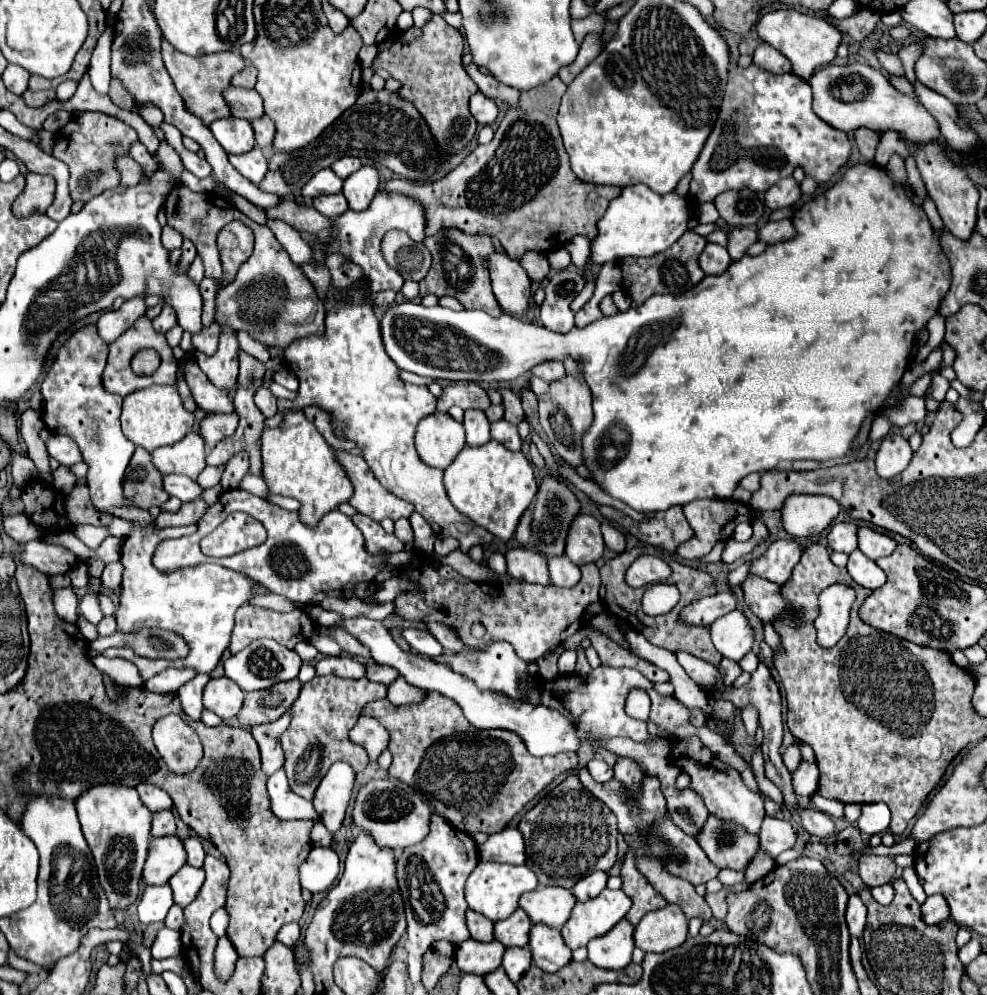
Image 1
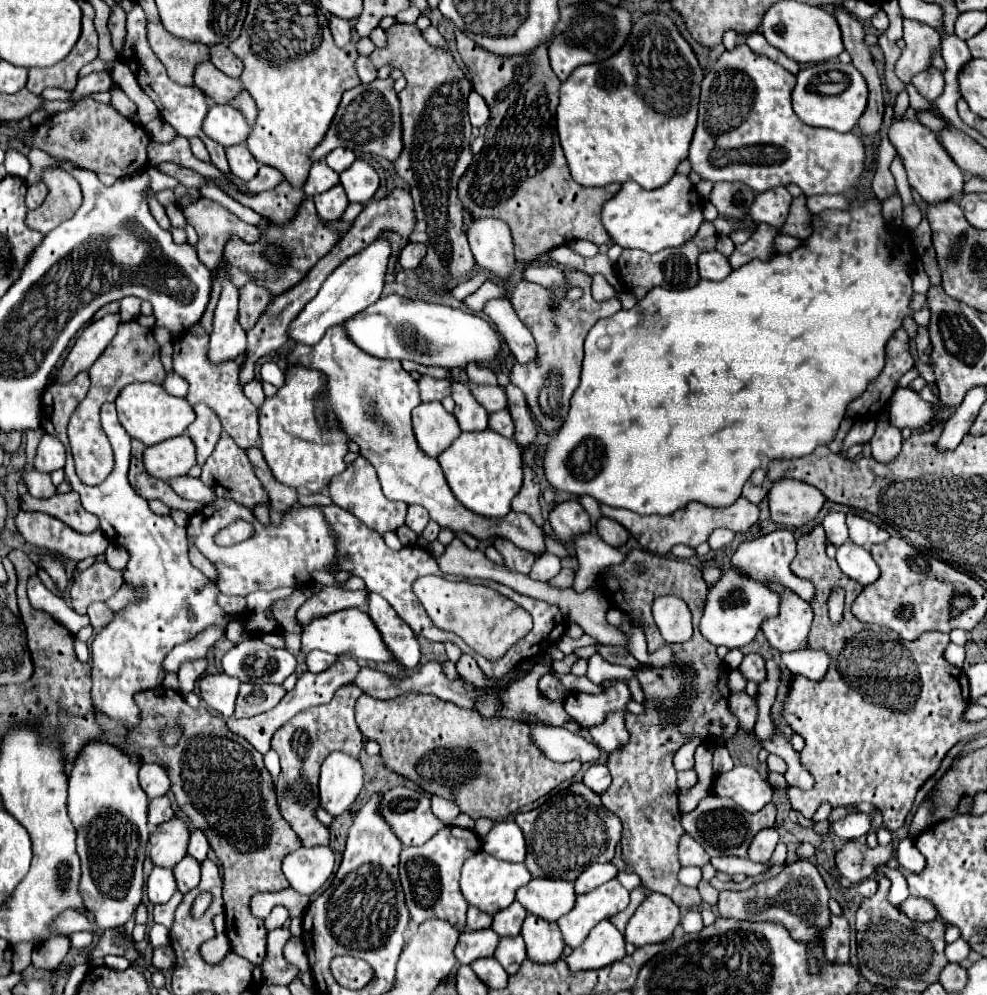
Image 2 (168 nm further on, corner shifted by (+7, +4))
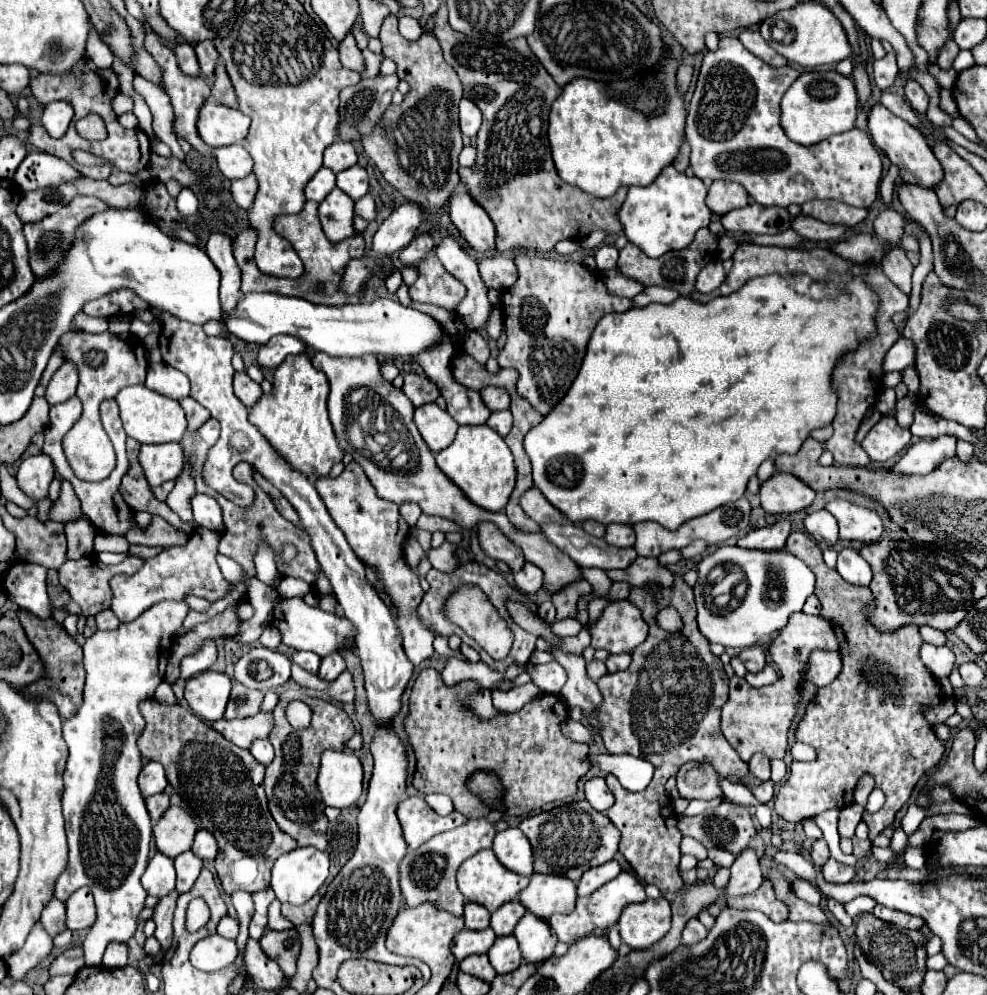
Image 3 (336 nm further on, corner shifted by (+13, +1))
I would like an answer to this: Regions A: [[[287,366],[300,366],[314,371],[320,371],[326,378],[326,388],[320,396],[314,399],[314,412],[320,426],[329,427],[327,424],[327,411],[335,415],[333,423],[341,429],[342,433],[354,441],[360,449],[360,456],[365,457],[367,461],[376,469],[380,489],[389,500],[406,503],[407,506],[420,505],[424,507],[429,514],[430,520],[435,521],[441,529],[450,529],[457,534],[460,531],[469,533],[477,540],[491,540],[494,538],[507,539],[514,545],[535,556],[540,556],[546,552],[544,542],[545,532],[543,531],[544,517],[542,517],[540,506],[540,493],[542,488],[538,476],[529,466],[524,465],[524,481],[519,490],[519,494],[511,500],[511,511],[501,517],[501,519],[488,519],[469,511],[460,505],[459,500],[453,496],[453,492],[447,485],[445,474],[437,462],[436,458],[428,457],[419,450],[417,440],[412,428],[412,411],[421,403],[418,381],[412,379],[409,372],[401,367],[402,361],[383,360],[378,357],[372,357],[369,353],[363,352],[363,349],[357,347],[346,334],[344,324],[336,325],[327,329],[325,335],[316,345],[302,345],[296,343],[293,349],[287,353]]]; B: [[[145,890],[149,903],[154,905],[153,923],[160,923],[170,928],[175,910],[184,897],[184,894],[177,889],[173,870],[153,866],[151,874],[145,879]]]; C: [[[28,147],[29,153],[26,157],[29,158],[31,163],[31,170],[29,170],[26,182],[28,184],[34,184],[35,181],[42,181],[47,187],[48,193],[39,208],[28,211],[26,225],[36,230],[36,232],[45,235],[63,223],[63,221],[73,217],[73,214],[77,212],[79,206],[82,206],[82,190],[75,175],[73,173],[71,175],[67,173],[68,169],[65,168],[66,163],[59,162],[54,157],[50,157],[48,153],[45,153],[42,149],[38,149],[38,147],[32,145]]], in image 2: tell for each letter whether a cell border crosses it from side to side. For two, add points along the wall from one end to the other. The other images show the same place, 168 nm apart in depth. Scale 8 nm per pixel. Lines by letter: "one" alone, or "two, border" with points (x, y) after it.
A: two, border (511, 511), (526, 513), (537, 525), (542, 527)
B: two, border (177, 891), (165, 902), (154, 906)
C: two, border (64, 168), (58, 165), (48, 165), (40, 174), (42, 180)

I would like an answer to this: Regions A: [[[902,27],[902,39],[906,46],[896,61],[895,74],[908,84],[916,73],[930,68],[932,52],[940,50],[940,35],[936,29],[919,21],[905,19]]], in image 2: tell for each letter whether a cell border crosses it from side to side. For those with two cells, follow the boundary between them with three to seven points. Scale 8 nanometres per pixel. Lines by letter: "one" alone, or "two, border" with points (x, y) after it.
A: one

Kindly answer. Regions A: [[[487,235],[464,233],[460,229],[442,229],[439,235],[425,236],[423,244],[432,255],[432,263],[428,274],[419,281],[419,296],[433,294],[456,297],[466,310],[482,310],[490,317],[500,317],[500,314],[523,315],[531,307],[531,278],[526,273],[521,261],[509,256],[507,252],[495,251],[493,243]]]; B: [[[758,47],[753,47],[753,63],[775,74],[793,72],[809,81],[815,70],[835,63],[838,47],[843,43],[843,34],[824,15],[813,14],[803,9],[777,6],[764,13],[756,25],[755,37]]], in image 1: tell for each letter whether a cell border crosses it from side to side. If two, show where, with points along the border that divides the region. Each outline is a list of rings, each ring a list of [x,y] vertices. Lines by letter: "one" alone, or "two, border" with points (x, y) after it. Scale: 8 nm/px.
A: two, border (494, 249), (486, 257), (486, 264), (493, 295), (504, 312)
B: two, border (758, 41), (767, 42), (776, 48), (789, 61), (792, 71)

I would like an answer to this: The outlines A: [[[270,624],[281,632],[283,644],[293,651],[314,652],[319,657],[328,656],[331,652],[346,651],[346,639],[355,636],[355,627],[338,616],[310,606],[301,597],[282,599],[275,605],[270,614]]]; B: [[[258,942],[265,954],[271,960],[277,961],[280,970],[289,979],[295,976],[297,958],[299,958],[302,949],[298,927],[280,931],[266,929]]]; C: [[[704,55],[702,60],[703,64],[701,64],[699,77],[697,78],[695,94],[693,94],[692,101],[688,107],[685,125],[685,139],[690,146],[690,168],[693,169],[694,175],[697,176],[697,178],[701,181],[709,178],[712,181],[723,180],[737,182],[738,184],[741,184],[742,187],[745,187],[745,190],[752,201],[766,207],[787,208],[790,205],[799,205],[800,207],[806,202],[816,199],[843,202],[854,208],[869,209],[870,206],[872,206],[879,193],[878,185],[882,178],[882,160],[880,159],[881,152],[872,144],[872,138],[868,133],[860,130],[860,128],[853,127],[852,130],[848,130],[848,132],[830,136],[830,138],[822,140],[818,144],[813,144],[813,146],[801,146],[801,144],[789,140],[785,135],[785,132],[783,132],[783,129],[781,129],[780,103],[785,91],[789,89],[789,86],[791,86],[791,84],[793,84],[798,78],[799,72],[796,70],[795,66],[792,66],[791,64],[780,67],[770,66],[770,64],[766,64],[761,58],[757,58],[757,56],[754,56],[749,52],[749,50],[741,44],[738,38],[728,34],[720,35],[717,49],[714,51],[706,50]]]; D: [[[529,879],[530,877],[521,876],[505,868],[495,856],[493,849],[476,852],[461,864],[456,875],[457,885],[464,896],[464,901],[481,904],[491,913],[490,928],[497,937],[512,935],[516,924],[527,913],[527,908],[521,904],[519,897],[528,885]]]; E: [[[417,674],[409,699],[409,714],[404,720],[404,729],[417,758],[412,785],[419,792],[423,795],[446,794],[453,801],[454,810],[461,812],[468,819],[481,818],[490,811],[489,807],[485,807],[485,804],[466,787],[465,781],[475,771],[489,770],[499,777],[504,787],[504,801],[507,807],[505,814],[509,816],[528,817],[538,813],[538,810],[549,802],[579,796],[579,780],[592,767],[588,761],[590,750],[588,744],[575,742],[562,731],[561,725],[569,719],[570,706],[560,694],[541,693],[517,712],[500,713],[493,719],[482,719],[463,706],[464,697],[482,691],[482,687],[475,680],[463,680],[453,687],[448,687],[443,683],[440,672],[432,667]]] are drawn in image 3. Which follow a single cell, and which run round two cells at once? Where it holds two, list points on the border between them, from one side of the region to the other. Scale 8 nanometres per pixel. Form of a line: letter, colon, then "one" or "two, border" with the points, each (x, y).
A: one
B: one
C: one
D: two, border (518, 898), (513, 898), (503, 903), (491, 913)
E: one

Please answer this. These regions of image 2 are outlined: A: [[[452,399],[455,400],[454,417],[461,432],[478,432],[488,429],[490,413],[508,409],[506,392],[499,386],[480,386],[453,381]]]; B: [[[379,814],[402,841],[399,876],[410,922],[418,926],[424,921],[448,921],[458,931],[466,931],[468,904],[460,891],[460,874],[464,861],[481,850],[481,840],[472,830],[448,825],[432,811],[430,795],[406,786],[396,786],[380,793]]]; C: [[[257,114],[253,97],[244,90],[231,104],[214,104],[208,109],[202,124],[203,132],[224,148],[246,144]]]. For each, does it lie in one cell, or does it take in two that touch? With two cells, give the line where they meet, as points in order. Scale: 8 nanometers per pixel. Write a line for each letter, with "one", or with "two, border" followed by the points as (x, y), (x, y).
A: two, border (465, 383), (471, 394), (488, 414)
B: two, border (448, 825), (440, 828), (422, 844), (403, 846)
C: two, border (229, 104), (236, 108), (251, 126)

